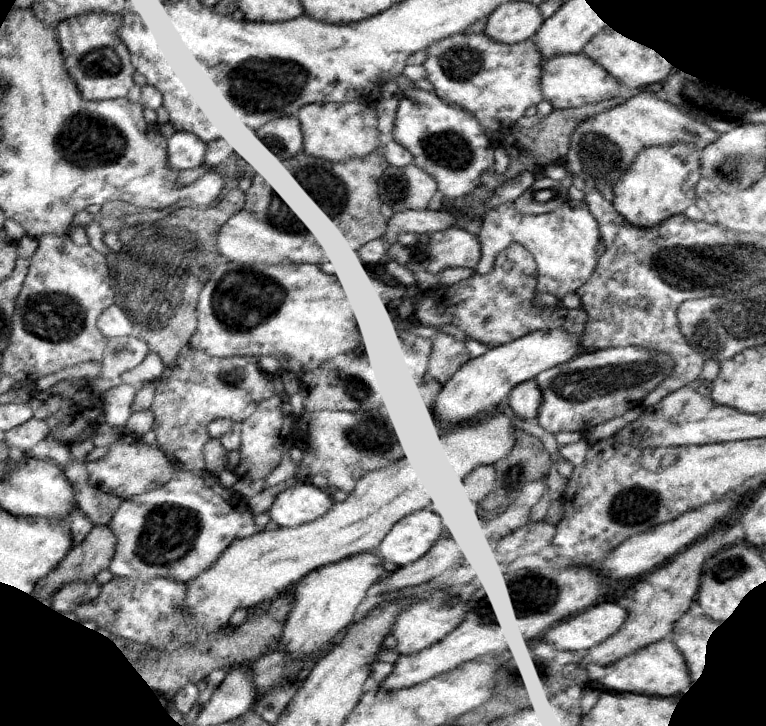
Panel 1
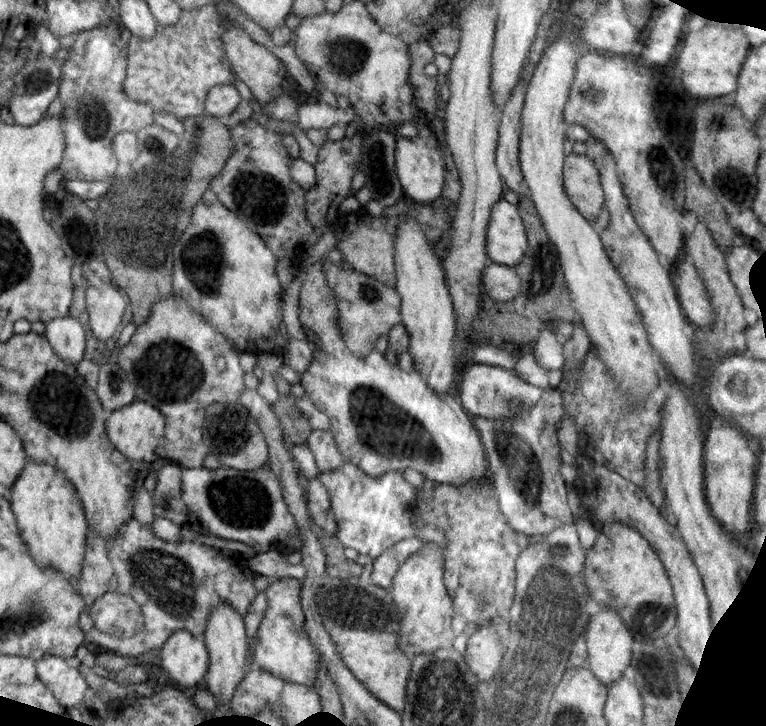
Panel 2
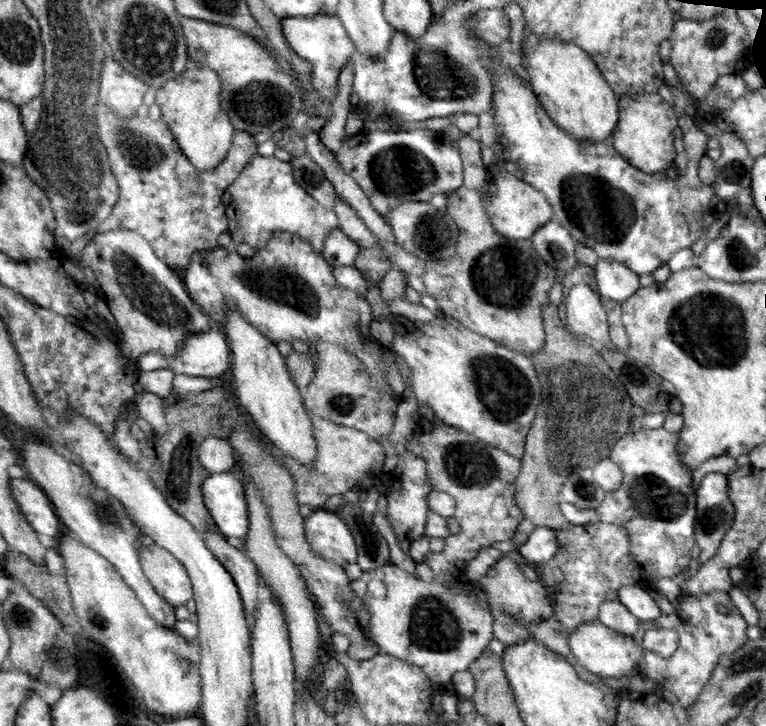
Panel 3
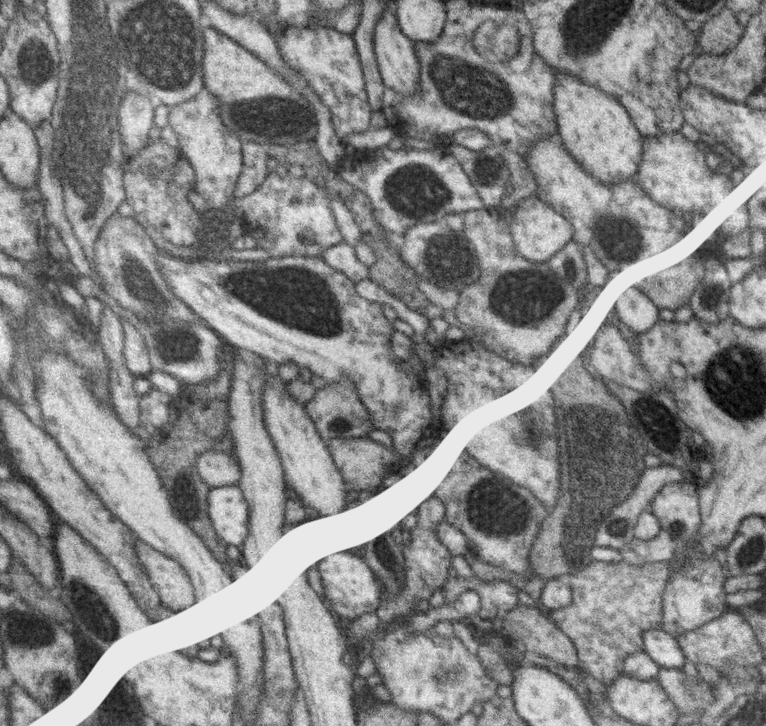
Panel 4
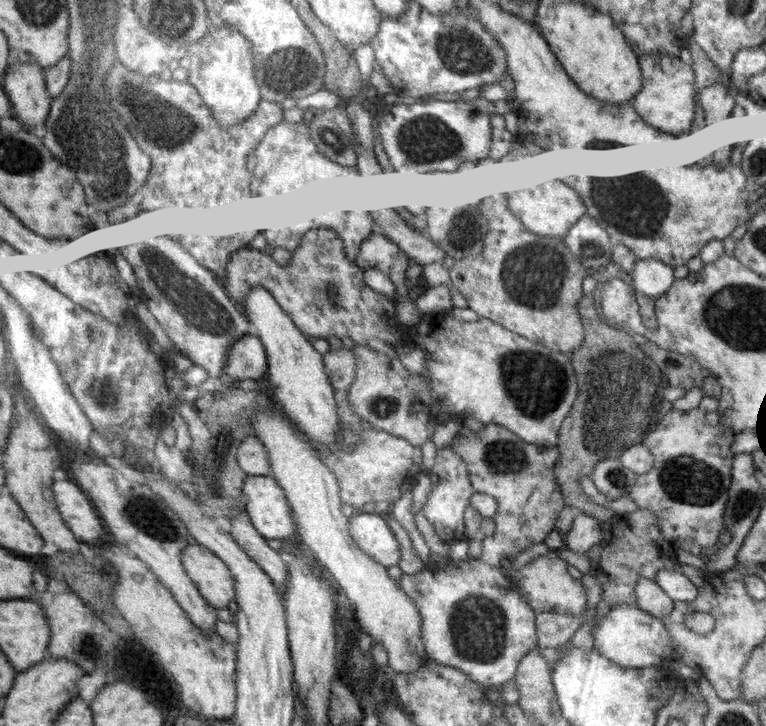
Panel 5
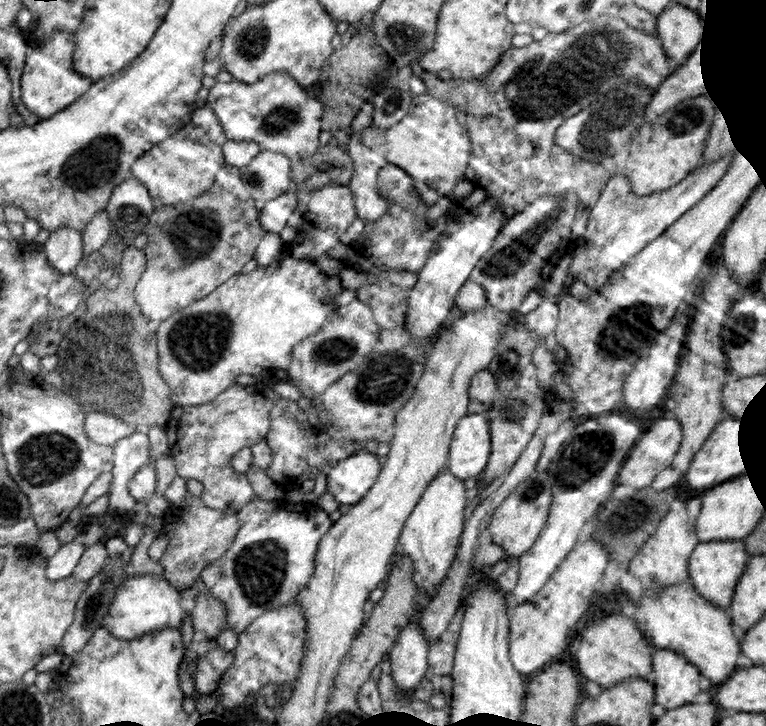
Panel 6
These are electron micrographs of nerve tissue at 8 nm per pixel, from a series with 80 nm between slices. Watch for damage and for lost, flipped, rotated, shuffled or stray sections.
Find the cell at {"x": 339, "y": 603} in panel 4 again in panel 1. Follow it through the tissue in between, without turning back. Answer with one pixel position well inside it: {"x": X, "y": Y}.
{"x": 304, "y": 502}

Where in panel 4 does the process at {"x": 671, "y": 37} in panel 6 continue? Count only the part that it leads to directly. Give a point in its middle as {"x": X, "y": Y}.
{"x": 16, "y": 149}

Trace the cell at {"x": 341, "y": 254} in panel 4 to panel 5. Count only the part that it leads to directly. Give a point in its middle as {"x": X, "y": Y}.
{"x": 378, "y": 251}

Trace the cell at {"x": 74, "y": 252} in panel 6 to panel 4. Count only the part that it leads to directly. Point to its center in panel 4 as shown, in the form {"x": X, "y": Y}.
{"x": 638, "y": 313}

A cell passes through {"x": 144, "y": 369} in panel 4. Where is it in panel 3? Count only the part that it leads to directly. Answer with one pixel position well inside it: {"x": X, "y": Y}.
{"x": 148, "y": 299}

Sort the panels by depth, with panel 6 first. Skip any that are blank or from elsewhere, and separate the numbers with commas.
6, 1, 5, 3, 2, 4

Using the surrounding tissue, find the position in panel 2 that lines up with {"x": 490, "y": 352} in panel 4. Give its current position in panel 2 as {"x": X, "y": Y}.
{"x": 216, "y": 328}

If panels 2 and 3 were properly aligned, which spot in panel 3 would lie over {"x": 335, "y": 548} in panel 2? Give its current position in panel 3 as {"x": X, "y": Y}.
{"x": 293, "y": 155}

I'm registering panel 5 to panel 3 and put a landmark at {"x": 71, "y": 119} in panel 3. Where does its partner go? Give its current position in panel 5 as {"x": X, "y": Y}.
{"x": 93, "y": 90}

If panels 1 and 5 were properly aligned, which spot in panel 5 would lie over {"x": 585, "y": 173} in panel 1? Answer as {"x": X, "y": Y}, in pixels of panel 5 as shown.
{"x": 299, "y": 89}

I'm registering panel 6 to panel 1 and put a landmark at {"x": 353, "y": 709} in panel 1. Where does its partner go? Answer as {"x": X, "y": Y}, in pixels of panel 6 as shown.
{"x": 512, "y": 625}

